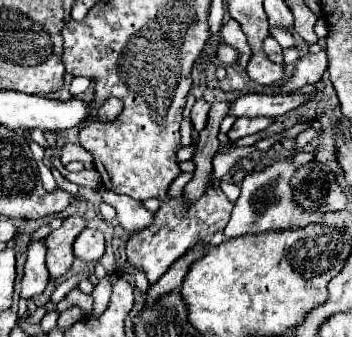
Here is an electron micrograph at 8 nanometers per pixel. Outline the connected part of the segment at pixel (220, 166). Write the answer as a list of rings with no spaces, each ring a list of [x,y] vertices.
[[[255,145],[247,147],[237,147],[226,154],[216,154],[213,158],[212,175],[215,179],[221,179],[234,166],[237,159],[249,156],[256,151]]]

